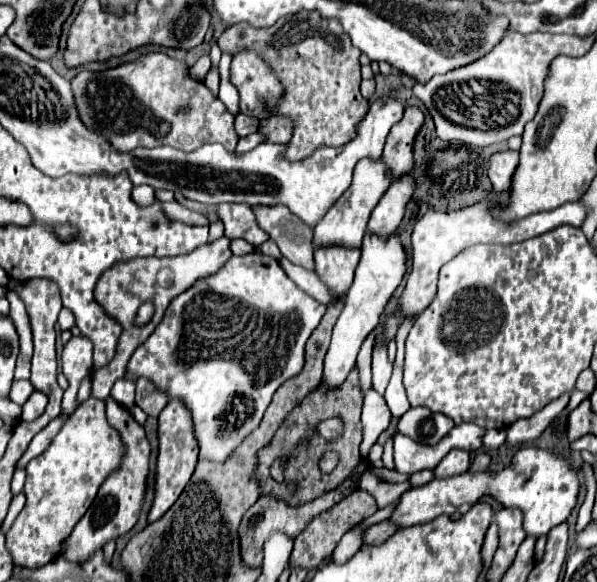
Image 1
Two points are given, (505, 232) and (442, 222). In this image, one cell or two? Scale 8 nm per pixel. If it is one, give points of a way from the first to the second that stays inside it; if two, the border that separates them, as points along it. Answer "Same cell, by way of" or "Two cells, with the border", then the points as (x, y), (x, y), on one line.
Same cell, by way of (474, 228)

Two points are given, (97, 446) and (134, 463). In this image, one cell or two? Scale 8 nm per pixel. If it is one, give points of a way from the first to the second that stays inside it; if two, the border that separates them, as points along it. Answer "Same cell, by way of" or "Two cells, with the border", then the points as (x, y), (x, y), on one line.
Two cells, with the border (112, 475), (115, 471), (118, 471), (121, 468), (124, 458), (127, 456), (126, 445), (123, 443), (123, 438), (120, 435)

